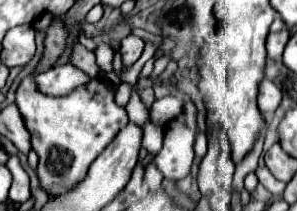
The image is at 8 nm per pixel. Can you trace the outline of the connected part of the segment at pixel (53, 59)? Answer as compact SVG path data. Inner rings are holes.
M53 19L43 33L45 49L41 61L37 63L35 71L21 81L17 89L17 107L31 135L31 147L39 155L39 185L45 191L59 195L85 177L89 165L105 149L105 141L113 141L119 129L129 123L129 117L125 107L115 103L115 91L109 89L105 77L93 77L89 85L81 85L81 89L73 89L73 93L63 97L53 97L39 91L35 77L41 73L41 67L59 63L59 59L63 57L63 49L69 41L69 29L59 19Z

